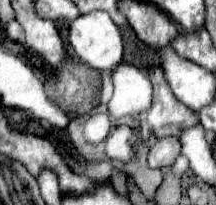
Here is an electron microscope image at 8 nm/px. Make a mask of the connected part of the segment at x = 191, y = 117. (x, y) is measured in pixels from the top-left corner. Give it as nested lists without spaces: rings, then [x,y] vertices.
[[[159,67],[149,71],[149,79],[153,83],[153,105],[143,111],[139,117],[139,137],[147,141],[149,137],[167,137],[183,133],[191,125],[199,125],[197,113],[187,109],[181,101],[175,99],[171,87],[165,81],[165,75]]]

